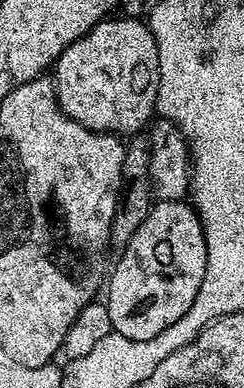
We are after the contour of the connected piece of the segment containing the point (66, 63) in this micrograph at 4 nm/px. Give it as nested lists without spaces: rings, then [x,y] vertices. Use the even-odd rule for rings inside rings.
[[[106,18],[100,20],[93,29],[87,34],[83,34],[83,38],[79,38],[75,42],[71,42],[71,46],[67,46],[67,50],[63,50],[63,54],[57,59],[57,63],[51,72],[53,89],[57,95],[57,104],[63,110],[63,114],[67,114],[75,122],[79,122],[83,126],[87,126],[96,132],[112,132],[114,134],[137,134],[142,131],[154,119],[155,109],[157,106],[157,91],[159,90],[159,50],[155,46],[155,38],[153,31],[149,29],[148,23],[141,18],[120,18],[121,20],[113,20],[117,18]]]

